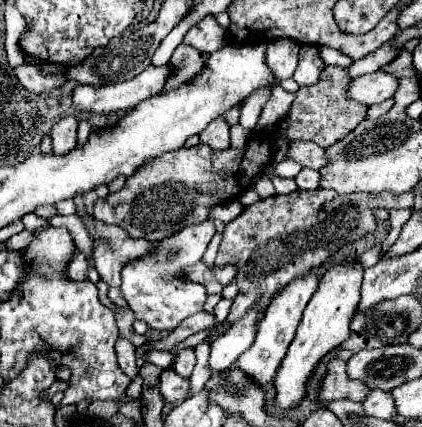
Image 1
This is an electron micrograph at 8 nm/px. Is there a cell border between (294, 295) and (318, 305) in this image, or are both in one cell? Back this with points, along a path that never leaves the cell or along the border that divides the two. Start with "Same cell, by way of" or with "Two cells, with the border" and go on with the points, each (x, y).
Two cells, with the border (277, 374), (277, 370), (285, 359), (291, 342), (295, 339), (303, 312), (309, 300), (317, 291), (320, 279)

